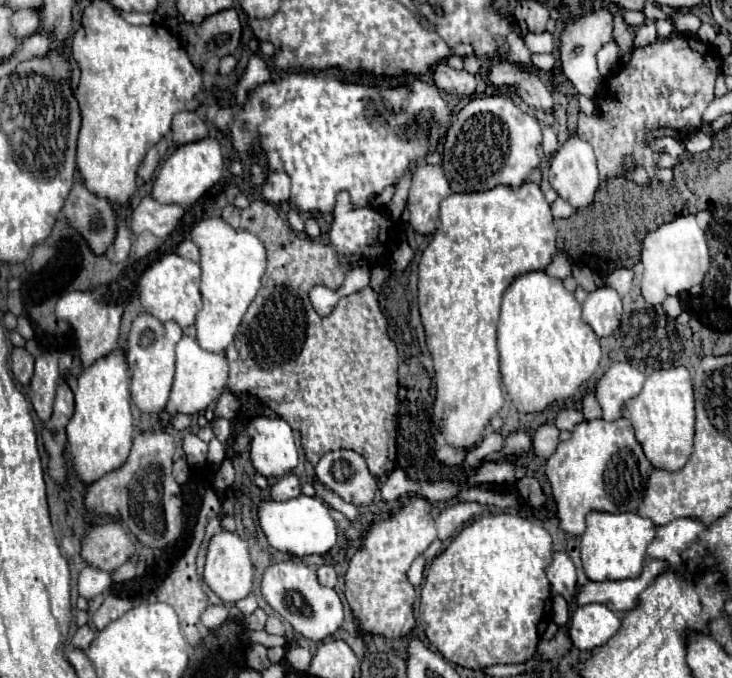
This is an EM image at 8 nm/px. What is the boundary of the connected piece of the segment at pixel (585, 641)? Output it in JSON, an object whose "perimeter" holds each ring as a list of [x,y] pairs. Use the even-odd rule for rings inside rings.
{"perimeter":[[[604,604],[576,608],[568,622],[568,636],[578,650],[592,650],[606,644],[620,628],[620,618]]]}

